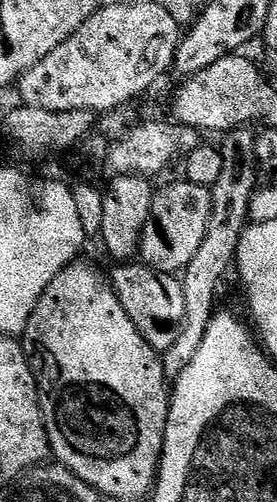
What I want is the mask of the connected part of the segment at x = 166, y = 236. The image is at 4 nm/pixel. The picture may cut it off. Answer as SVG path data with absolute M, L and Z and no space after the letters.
M198 181L171 182L154 191L151 216L143 229L141 241L142 265L151 266L162 274L179 272L187 267L197 254L198 246L205 240L206 226L203 225L203 198L199 194L207 188L195 190Z

